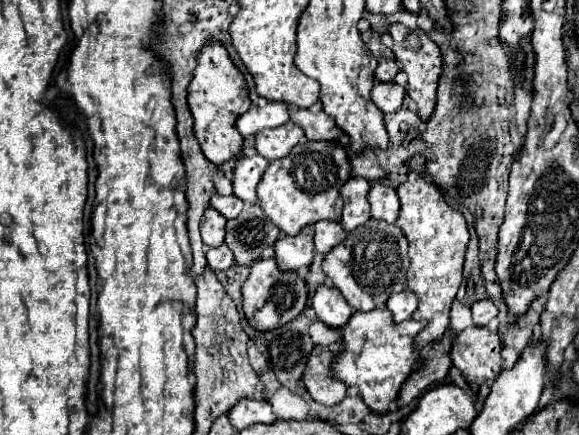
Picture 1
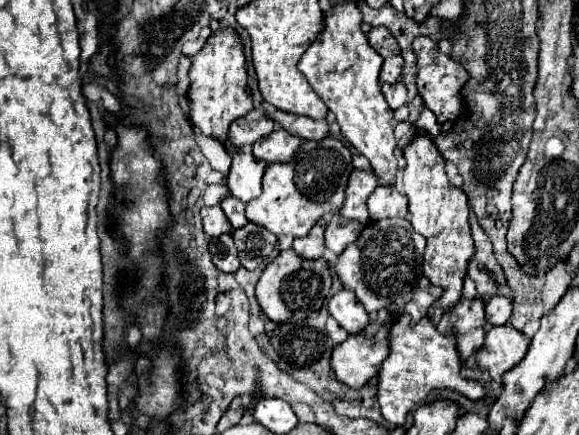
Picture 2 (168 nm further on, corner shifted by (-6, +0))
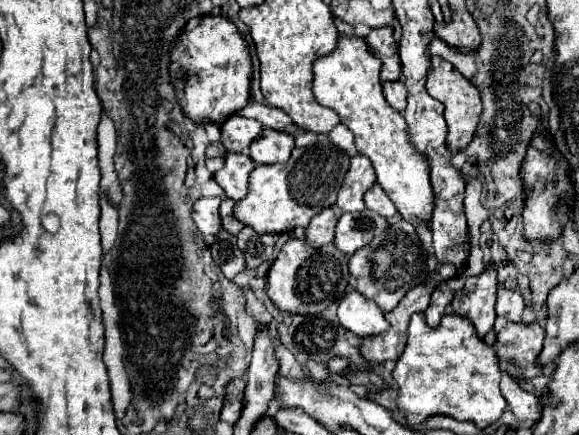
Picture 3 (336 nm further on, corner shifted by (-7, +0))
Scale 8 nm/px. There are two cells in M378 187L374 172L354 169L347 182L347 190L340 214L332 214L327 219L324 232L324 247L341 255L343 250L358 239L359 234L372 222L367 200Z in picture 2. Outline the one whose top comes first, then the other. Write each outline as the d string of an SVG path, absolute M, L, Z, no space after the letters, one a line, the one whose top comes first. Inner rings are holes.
M354 169L347 182L347 190L341 216L344 219L355 220L362 225L367 226L372 222L367 200L373 190L378 187L378 178L374 172Z
M332 214L327 219L328 225L324 232L324 247L341 255L343 250L358 239L364 229L362 223L344 219L341 214Z

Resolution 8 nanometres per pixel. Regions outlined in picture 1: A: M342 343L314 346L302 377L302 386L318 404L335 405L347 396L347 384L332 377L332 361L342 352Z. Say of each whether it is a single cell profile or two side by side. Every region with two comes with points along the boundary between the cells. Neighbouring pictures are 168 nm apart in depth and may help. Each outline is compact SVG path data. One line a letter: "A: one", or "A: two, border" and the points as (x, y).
A: one

